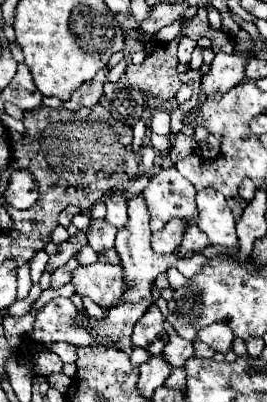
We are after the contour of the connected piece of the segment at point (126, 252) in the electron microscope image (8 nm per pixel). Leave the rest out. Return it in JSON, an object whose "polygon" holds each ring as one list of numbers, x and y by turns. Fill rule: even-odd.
{"polygon":[[141,195,133,197,129,201,129,221,127,225,117,233,117,239,115,239,115,249,120,259,125,272,126,289,121,295,121,299,117,301,117,307,113,309,107,309,105,311,105,319,103,321,95,321,95,319,87,319,83,313,79,315,83,321,85,327,89,327,95,335,101,335,101,337,111,337,113,341,119,343,119,347,123,347,125,353,129,353,133,347,131,347,131,331,133,331,133,325,141,319,141,315,147,311,147,307,153,303,152,286,151,284,156,280,159,273,163,273,165,269,174,267,178,269,187,279,192,278,199,273,203,265,207,263,207,258,203,255,194,255,191,258,175,259,175,257,163,257,163,255,155,255,153,249,151,249,151,243,149,243,149,237,151,237,151,229,149,229,149,211,145,207,145,201]]}

